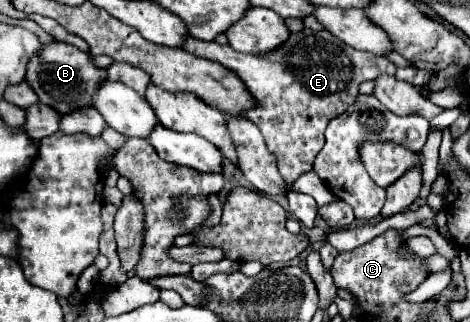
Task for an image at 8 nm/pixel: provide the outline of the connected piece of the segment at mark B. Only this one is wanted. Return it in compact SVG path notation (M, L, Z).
M54 41L42 49L38 57L34 57L28 63L26 81L36 91L40 101L52 109L56 109L60 115L72 113L82 107L92 107L92 97L100 85L100 81L106 81L104 69L96 67L92 57L84 51L80 51L74 45Z

